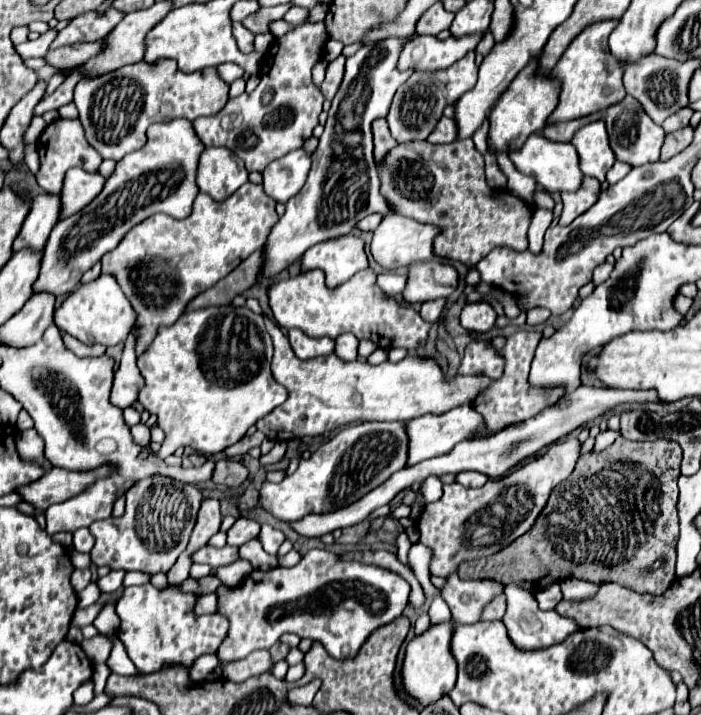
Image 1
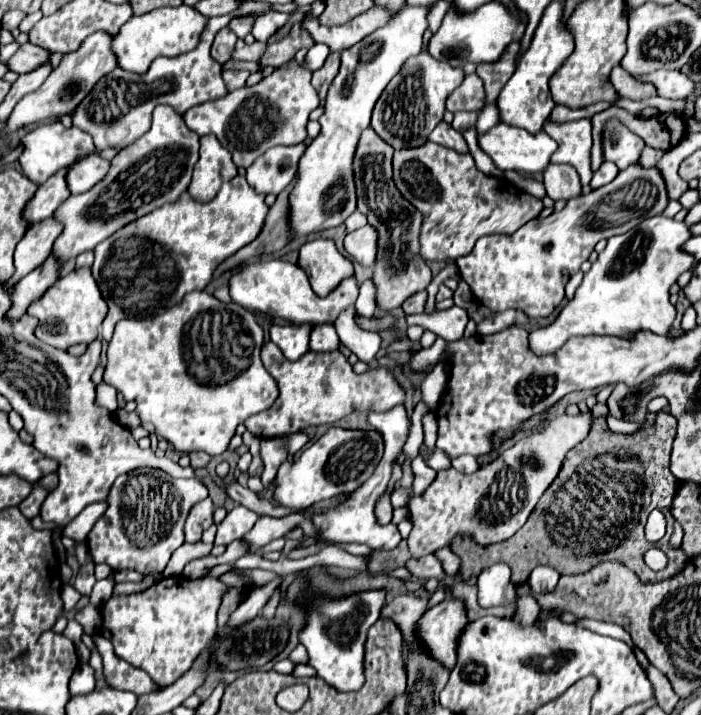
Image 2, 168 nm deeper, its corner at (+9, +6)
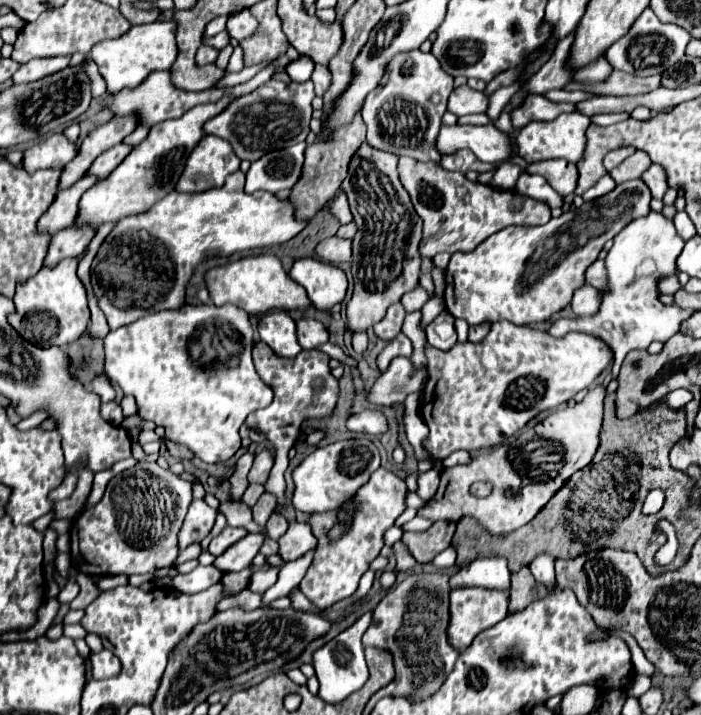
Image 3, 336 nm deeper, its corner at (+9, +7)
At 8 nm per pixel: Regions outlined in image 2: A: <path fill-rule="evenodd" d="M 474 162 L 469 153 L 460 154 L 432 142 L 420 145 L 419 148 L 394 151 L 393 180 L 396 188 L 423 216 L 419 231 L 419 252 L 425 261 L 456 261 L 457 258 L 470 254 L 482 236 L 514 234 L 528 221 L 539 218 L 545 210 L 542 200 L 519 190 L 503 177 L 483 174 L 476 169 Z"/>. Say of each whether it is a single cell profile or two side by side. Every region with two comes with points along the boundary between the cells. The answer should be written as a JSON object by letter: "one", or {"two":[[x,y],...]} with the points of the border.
{"A":"one"}

